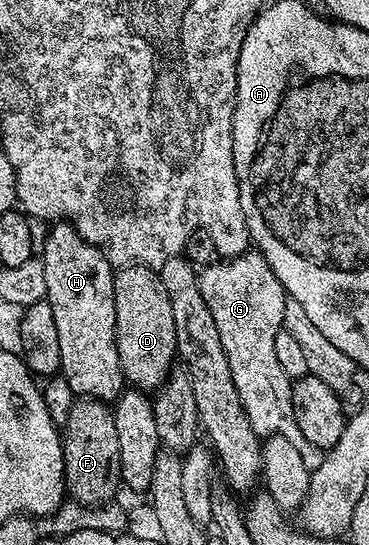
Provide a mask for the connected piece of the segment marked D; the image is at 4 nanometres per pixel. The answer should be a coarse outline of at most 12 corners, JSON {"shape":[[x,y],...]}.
{"shape":[[158,271],[115,272],[123,379],[154,393],[177,360]]}

